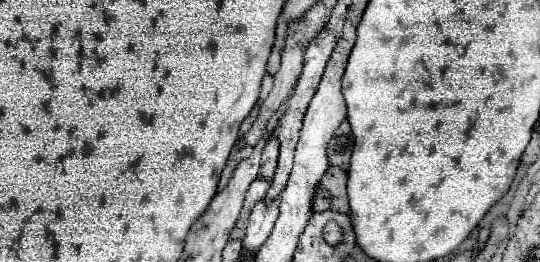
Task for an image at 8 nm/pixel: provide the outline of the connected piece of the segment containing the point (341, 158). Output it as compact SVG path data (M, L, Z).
M345 120L345 122L339 126L337 134L335 134L335 136L331 138L331 142L329 142L327 154L329 154L331 166L339 166L339 168L347 170L347 168L349 168L351 150L353 150L353 134L351 134L349 122Z

